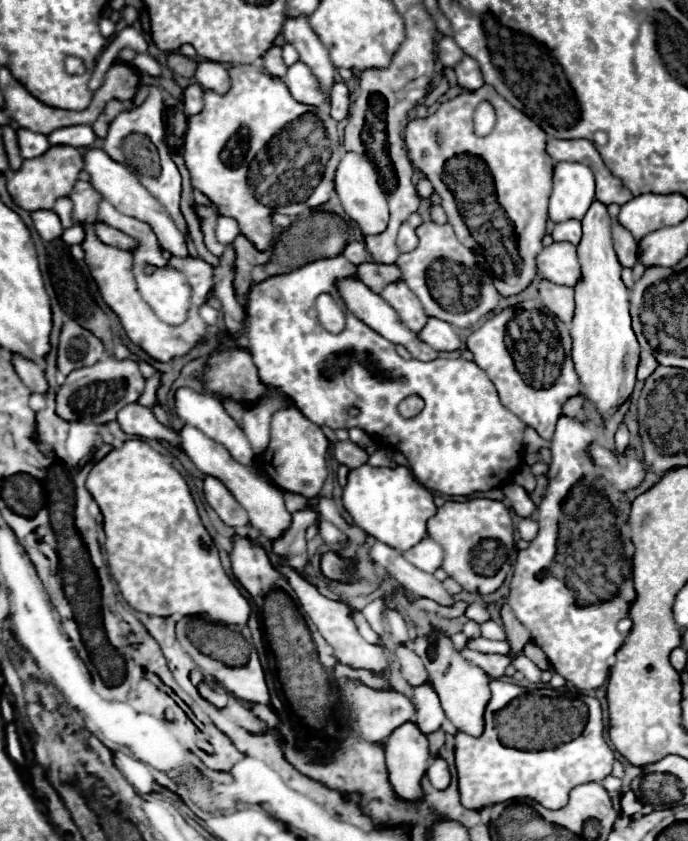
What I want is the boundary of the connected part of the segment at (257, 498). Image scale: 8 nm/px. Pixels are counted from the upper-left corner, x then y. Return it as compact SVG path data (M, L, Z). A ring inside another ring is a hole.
M186 424L178 434L180 434L180 442L182 442L184 452L186 452L188 458L196 464L196 468L198 468L200 472L208 474L208 476L218 478L218 480L230 490L230 494L240 502L240 506L248 512L250 524L252 524L254 528L258 528L266 538L274 540L274 538L278 538L278 536L290 526L290 518L292 518L292 516L290 516L288 510L284 508L282 492L280 492L276 486L272 486L270 482L262 480L262 476L254 474L248 466L236 462L236 460L228 454L228 450L226 450L222 444L210 440L210 438L208 438L206 434L202 434L198 428Z

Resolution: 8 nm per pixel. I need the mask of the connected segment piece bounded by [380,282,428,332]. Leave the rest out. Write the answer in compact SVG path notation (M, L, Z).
M394 282L388 288L384 288L384 292L380 294L402 318L402 322L414 330L420 332L428 320L428 316L424 314L424 308L418 300L418 296L414 296L414 292L404 284L404 282Z

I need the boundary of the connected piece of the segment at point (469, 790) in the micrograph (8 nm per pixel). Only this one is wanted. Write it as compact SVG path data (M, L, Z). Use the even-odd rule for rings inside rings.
M492 678L490 690L492 690L492 698L490 698L490 704L486 704L482 736L474 738L474 736L466 736L466 732L454 734L458 790L460 790L460 802L464 808L480 810L508 800L534 800L544 808L560 810L568 804L568 794L574 786L586 784L586 782L600 782L612 772L614 752L604 740L602 706L596 698L584 696L584 702L588 706L588 724L578 738L554 750L524 752L524 750L516 750L500 744L498 734L494 730L492 714L496 710L502 710L516 696L524 694L526 688L512 682L504 682L502 678Z

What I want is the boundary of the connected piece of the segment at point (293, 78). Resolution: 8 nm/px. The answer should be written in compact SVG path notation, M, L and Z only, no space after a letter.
M296 62L288 68L288 74L284 76L284 82L294 96L294 100L310 106L322 106L326 102L326 92L322 92L322 84L314 80L314 74L310 68L302 62Z

